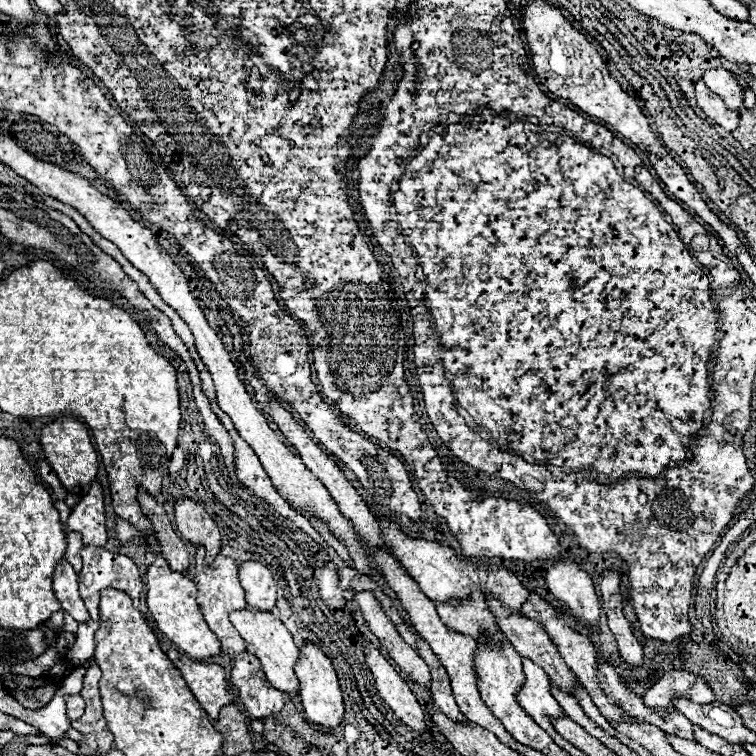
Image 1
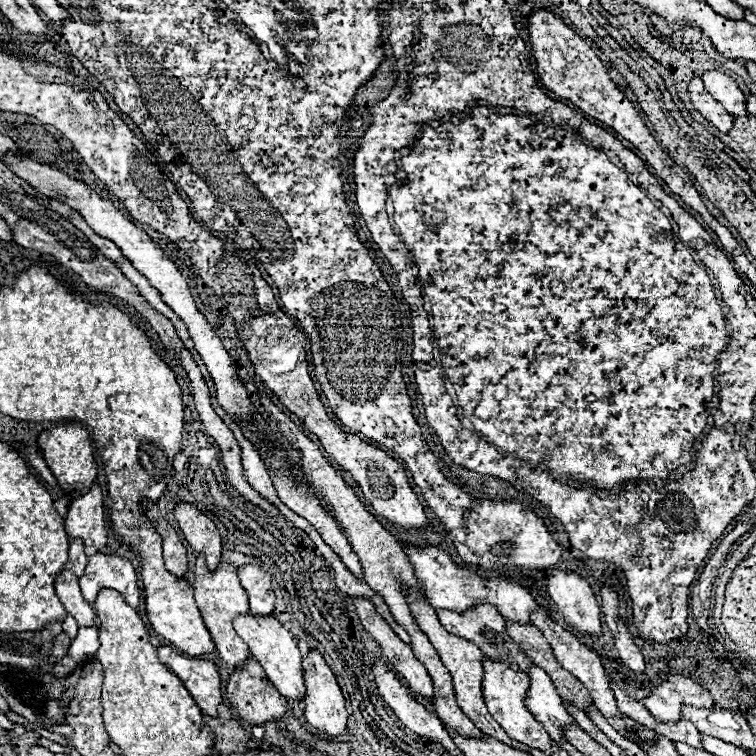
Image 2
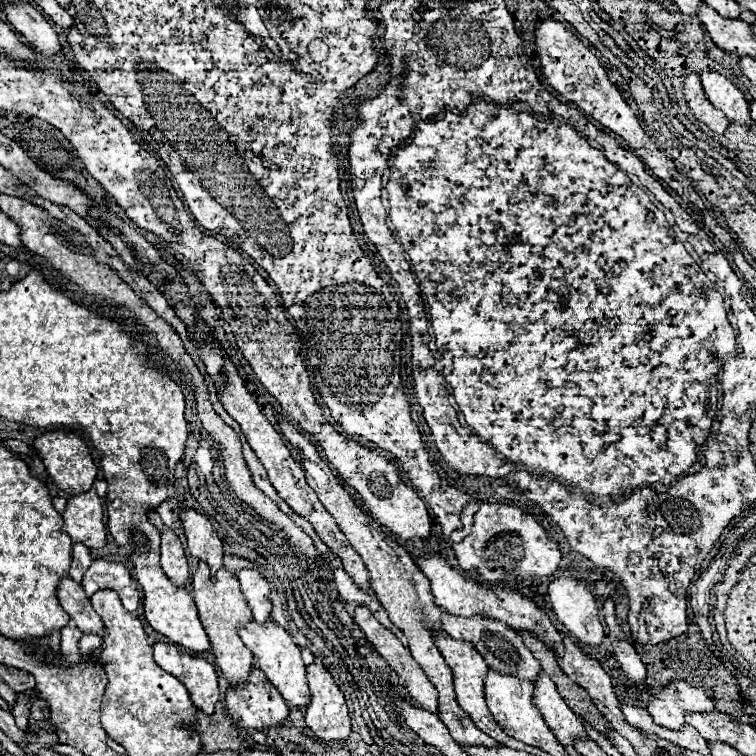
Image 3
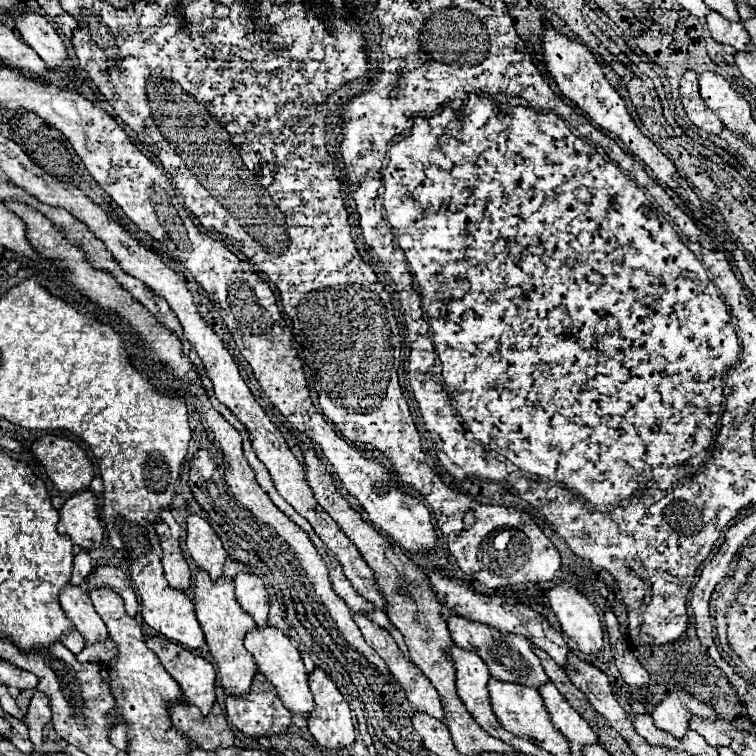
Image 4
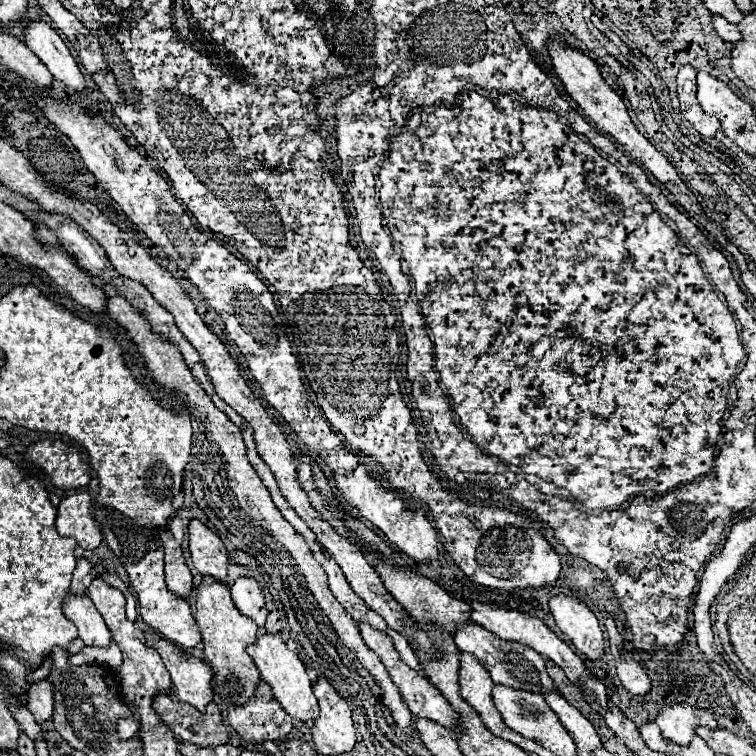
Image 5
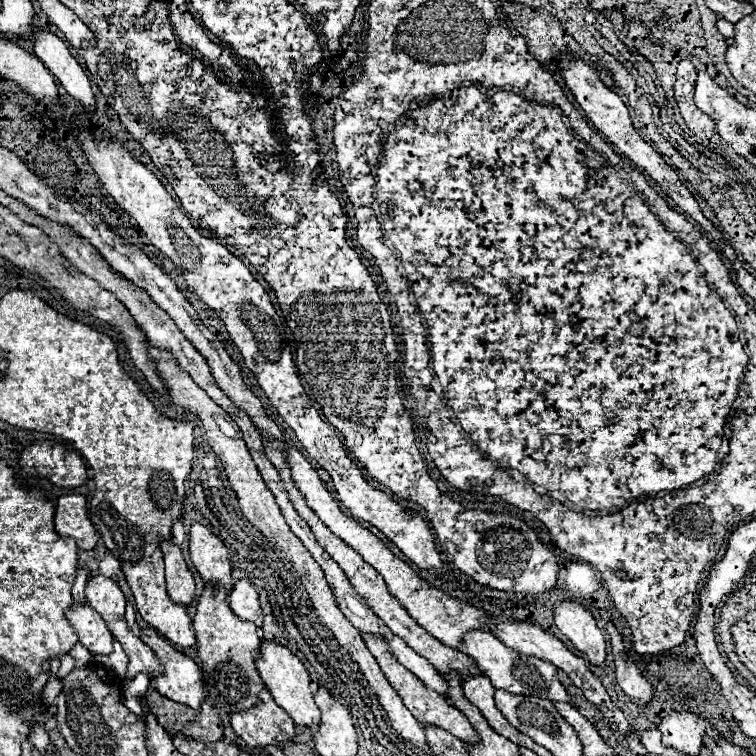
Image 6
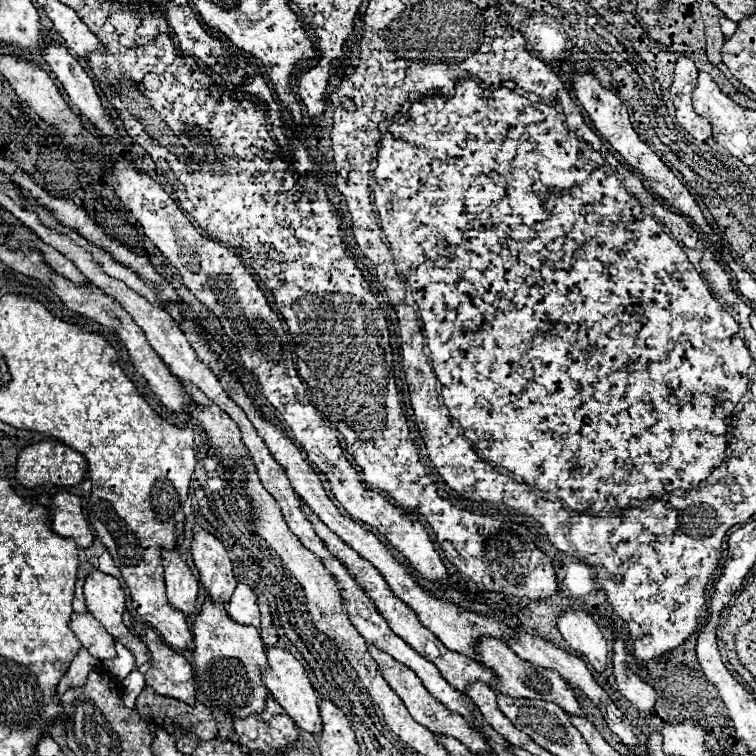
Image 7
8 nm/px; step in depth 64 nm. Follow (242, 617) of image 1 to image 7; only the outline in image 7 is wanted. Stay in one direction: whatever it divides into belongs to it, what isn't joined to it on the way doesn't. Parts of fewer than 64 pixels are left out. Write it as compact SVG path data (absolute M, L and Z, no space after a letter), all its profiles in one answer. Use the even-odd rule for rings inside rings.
M276 646L266 648L266 656L268 656L268 668L262 670L262 680L268 686L274 700L290 714L290 718L296 722L298 728L302 728L310 734L320 734L322 720L320 720L320 712L318 712L318 696L310 684L306 670L302 668L300 660L296 660L288 650L276 648Z

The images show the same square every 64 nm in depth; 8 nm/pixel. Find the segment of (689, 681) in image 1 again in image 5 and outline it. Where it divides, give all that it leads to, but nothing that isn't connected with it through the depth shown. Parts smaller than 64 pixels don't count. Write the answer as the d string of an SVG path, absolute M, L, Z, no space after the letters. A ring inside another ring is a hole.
M674 702L674 704L662 706L660 714L656 716L656 724L662 730L664 738L676 744L690 744L690 738L694 736L694 726L698 724L718 726L710 710L692 706L688 702Z

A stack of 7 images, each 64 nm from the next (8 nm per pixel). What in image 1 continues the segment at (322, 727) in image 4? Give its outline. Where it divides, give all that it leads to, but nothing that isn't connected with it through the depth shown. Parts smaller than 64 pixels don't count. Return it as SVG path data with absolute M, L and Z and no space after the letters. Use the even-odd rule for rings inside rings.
M306 642L300 646L298 664L294 666L294 672L300 680L300 700L302 700L306 718L314 724L320 724L326 728L336 728L342 722L344 704L342 704L340 686L338 686L338 676L336 676L336 670L334 670L330 658L316 644Z

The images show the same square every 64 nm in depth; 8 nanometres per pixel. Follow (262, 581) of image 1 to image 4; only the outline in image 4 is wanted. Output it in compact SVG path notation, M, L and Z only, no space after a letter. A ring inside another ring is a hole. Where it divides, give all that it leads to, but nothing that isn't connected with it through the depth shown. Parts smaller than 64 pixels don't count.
M240 572L236 578L236 598L240 606L250 612L258 626L268 624L268 592L264 582L248 572Z

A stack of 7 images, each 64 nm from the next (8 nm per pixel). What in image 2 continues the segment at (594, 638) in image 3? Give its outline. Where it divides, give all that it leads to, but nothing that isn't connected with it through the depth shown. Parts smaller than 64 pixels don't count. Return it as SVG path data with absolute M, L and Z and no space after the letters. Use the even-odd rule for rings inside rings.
M552 570L548 576L548 592L570 626L590 636L600 634L600 606L586 578L574 572Z

